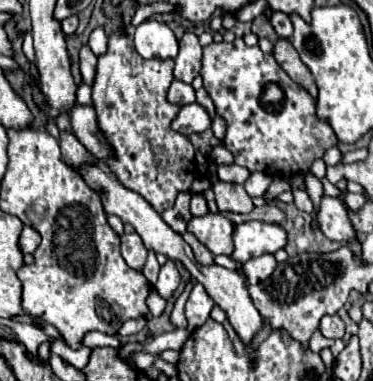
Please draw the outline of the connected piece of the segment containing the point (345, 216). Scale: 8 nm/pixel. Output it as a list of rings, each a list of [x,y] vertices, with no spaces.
[[[323,196],[317,220],[321,224],[321,232],[329,240],[343,242],[343,244],[349,244],[349,242],[357,240],[355,228],[351,224],[351,218],[349,218],[349,212],[347,212],[343,200]]]

